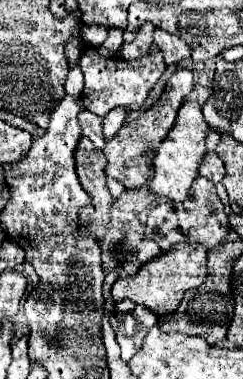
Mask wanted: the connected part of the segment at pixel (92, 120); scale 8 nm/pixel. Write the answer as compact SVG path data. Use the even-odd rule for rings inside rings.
M81 109L79 125L83 129L83 135L87 135L97 149L105 147L105 139L103 139L103 131L101 131L101 117L99 115L95 115L95 113L87 111L87 109Z

